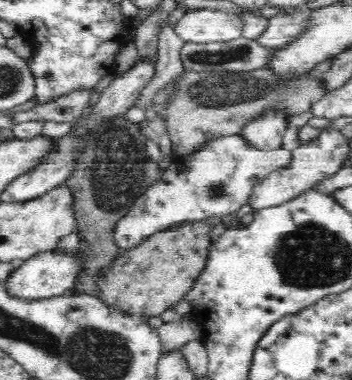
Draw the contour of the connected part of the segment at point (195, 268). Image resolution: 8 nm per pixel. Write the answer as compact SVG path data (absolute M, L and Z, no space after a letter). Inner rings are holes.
M203 221L199 224L184 224L151 235L143 244L138 246L138 249L120 253L114 265L109 269L108 277L96 279L100 281L100 285L98 285L102 293L100 299L109 306L130 314L149 317L162 315L164 311L172 309L179 301L184 300L191 292L196 280L207 268L210 259L210 248L216 234L217 231L210 227L208 221Z

